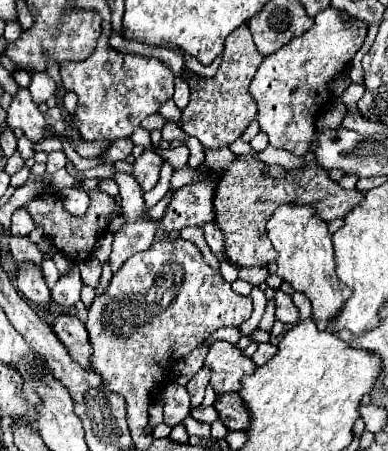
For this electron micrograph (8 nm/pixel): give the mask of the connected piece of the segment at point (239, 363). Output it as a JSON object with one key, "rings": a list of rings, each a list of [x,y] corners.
{"rings":[[[214,341],[208,347],[204,367],[210,369],[210,385],[218,395],[240,391],[240,379],[256,369],[240,349],[226,341]]]}

